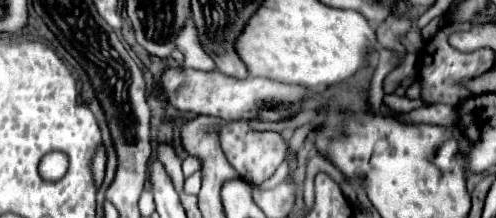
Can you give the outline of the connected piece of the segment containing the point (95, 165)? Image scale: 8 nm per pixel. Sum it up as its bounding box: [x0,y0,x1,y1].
[92,146,106,186]

